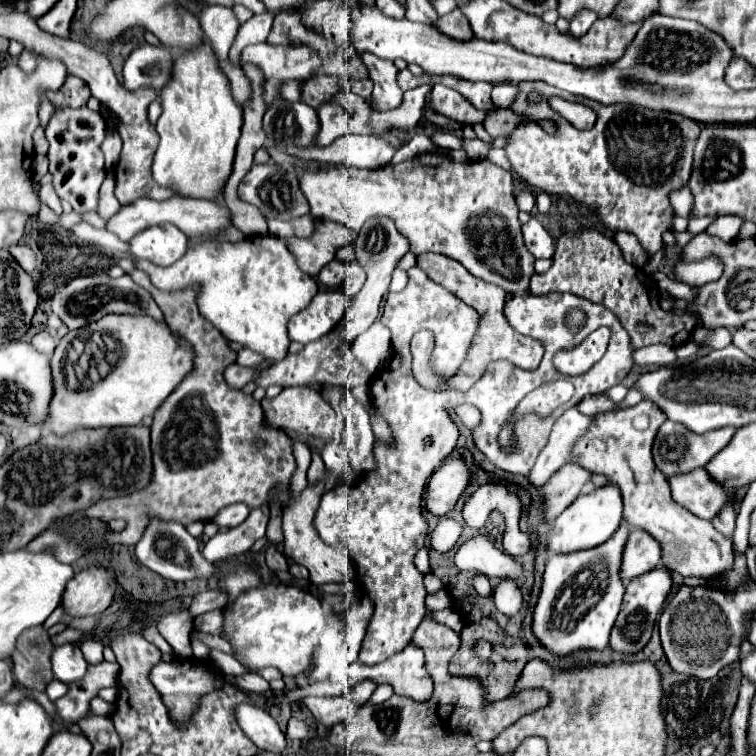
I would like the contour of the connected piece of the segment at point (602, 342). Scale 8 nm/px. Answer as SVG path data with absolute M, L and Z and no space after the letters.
M601 327L589 334L585 342L571 350L561 350L555 354L555 368L561 374L575 376L587 372L599 358L605 354L611 337L611 331L607 327Z

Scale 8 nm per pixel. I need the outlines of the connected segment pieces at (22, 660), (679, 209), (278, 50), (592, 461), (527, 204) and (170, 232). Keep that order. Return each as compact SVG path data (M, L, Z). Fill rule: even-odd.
M43 626L25 630L17 638L17 646L11 656L17 682L25 688L45 690L45 686L55 678L49 664L51 652L53 642Z
M685 186L685 188L673 190L673 192L669 194L669 200L671 200L671 208L675 210L675 214L687 218L689 210L691 210L691 192L689 192L689 188Z
M267 42L247 46L243 50L243 64L255 64L265 72L265 102L267 106L279 96L277 88L285 80L307 80L321 64L313 48L305 46L271 46Z
M643 400L633 408L597 414L591 430L573 448L571 460L589 472L607 476L621 488L625 504L623 516L633 528L641 528L661 542L663 564L667 568L679 572L681 576L695 576L701 580L725 576L735 564L731 538L719 534L711 522L681 508L669 496L669 480L657 472L653 464L653 440L657 436L657 428L665 420L665 412L661 412L657 404L649 404L649 400Z
M529 190L519 192L519 196L517 196L517 206L519 206L519 210L531 212L531 208L535 206L535 194L529 192Z
M161 224L133 236L129 252L157 266L171 266L187 252L187 242L187 236L179 228L173 228L173 224Z

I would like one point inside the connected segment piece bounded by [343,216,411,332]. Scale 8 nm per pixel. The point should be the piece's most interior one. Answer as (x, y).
(378, 248)

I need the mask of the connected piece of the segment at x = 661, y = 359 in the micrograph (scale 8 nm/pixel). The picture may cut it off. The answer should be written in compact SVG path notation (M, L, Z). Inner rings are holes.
M659 344L659 346L649 346L649 348L641 348L633 352L633 360L639 366L647 366L647 364L657 364L657 366L671 366L677 362L677 354L673 348Z

